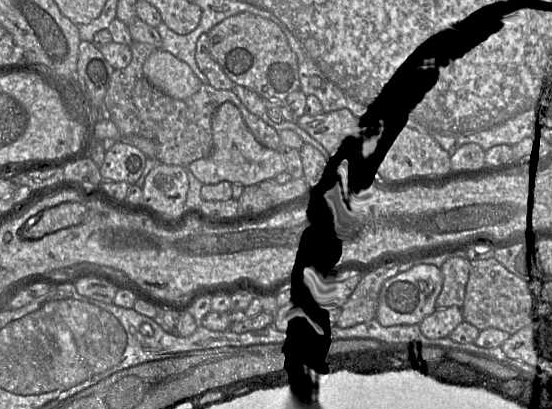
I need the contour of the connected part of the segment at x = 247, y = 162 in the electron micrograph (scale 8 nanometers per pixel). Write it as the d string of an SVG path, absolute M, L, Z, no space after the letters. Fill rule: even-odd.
M232 103L222 104L212 120L213 149L209 156L189 165L192 174L204 185L223 181L244 187L258 185L285 172L285 164L278 151L259 144L246 126L240 110Z

